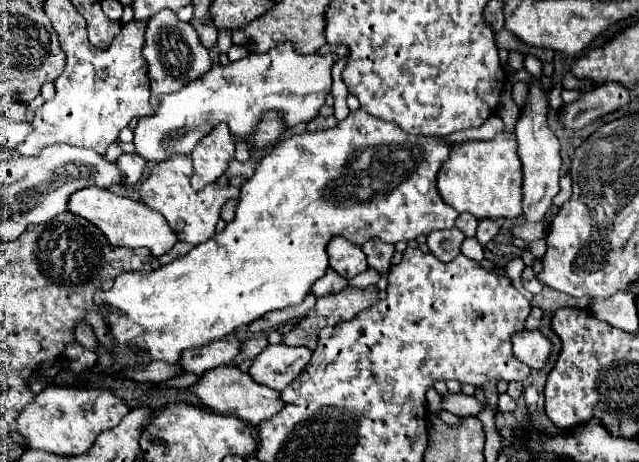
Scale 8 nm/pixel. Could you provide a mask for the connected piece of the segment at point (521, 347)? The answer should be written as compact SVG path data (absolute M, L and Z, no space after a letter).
M533 329L533 331L519 331L513 335L513 353L517 355L517 359L525 361L531 369L535 371L541 371L547 361L549 361L549 355L553 351L553 341L543 335L539 329Z

